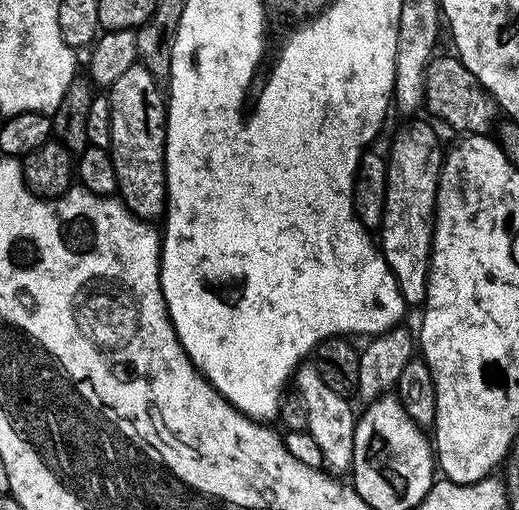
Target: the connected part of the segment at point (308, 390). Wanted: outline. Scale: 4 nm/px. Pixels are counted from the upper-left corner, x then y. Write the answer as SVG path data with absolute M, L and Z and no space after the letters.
M305 362L294 373L294 388L299 392L302 402L306 402L308 415L307 435L318 442L318 450L322 450L323 467L332 474L351 473L354 458L354 430L357 413L352 412L349 397L338 394L322 382L322 374L318 374L315 363Z

